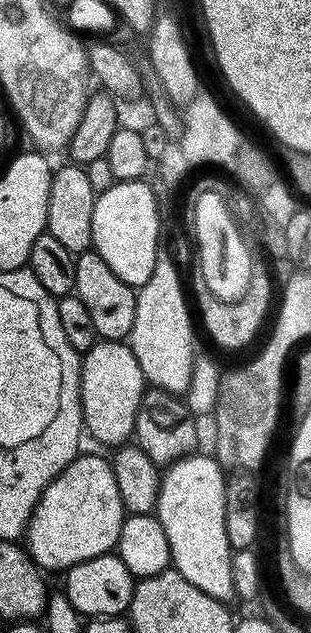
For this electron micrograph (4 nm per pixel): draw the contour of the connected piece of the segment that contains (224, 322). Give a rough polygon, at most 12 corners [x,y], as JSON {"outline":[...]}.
{"outline":[[253,258],[250,289],[227,303],[199,273],[190,295],[205,333],[220,347],[244,347],[259,333],[272,279]]}

